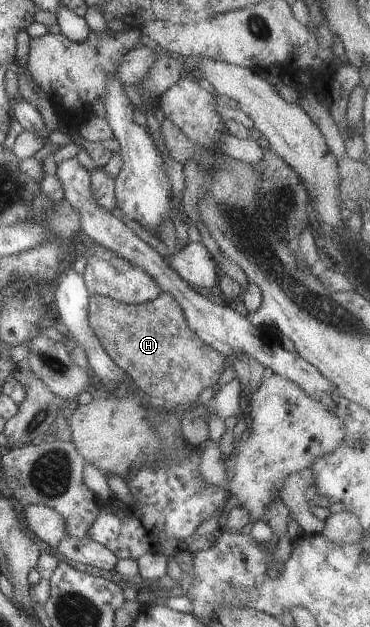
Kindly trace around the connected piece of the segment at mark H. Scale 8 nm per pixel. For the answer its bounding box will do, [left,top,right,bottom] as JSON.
[87,292,223,409]

